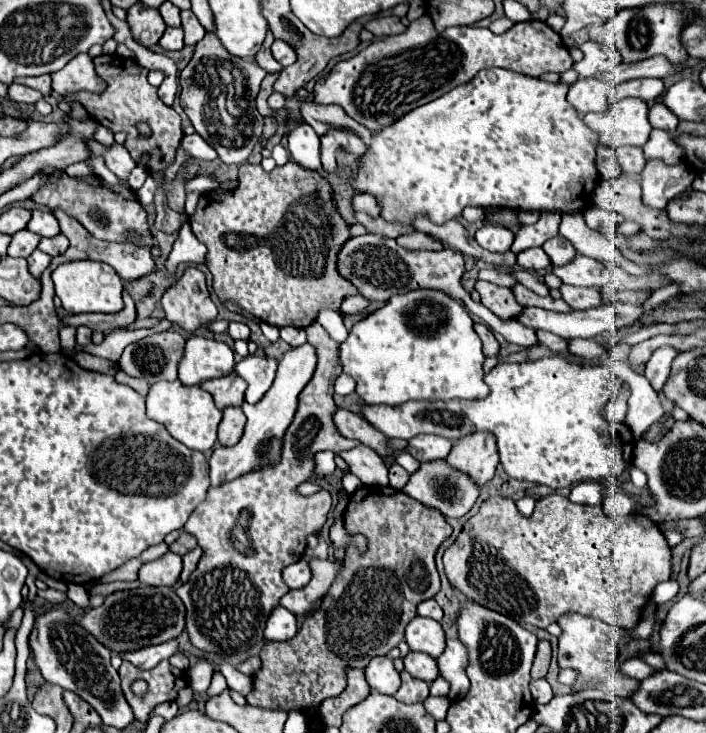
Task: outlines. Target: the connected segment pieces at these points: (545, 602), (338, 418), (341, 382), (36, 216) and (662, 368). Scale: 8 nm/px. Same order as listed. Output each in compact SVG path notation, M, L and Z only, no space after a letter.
M556 493L542 497L530 517L522 515L512 499L490 497L482 503L480 511L464 523L464 529L446 549L442 561L448 581L458 591L518 623L540 629L556 623L568 611L602 619L614 627L632 629L640 619L640 609L650 599L652 589L658 583L668 581L672 573L670 545L650 517L636 513L626 515L624 519L612 519L602 505L578 505Z
M338 407L332 419L334 419L334 425L340 431L340 435L344 435L348 439L362 441L364 445L378 451L378 455L382 455L382 457L392 455L392 451L386 445L386 437L376 427L372 427L366 419L362 419L358 413Z
M342 373L342 375L336 379L336 393L338 393L338 395L350 395L350 393L354 391L354 387L356 387L354 379L352 379L350 375L346 375L346 373Z
M32 211L32 219L28 221L26 229L38 233L40 237L54 237L60 233L58 221L50 211Z
M660 347L652 353L652 357L648 359L646 367L644 367L644 377L650 381L650 385L656 391L662 391L668 375L670 375L670 363L676 357L676 349L672 347Z

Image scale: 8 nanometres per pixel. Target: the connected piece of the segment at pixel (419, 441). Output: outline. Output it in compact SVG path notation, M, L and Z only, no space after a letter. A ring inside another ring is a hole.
M416 435L412 441L408 441L408 453L412 453L418 461L440 461L446 459L452 451L452 441L438 437L438 435Z

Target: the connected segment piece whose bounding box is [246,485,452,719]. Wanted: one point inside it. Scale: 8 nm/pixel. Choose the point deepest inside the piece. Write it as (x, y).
(364, 615)

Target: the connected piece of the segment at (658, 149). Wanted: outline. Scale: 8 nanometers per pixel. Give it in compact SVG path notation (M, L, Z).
M652 129L648 143L644 145L644 157L646 161L664 161L666 165L678 165L682 163L682 151L672 143L672 133Z

